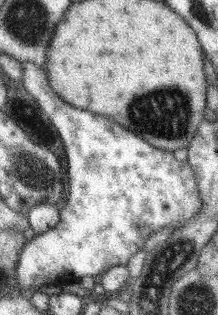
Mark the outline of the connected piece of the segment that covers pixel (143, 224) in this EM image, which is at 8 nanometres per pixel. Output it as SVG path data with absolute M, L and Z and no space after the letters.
M33 62L21 64L22 88L38 103L42 112L60 138L66 155L68 194L66 204L59 212L59 222L45 233L26 241L16 260L16 286L20 288L55 285L62 288L79 279L95 277L103 270L114 266L125 266L128 259L141 250L144 241L165 226L178 229L188 219L196 217L202 209L198 198L194 172L187 162L178 162L173 152L158 150L130 130L103 116L74 108L63 102L49 87L45 72Z

